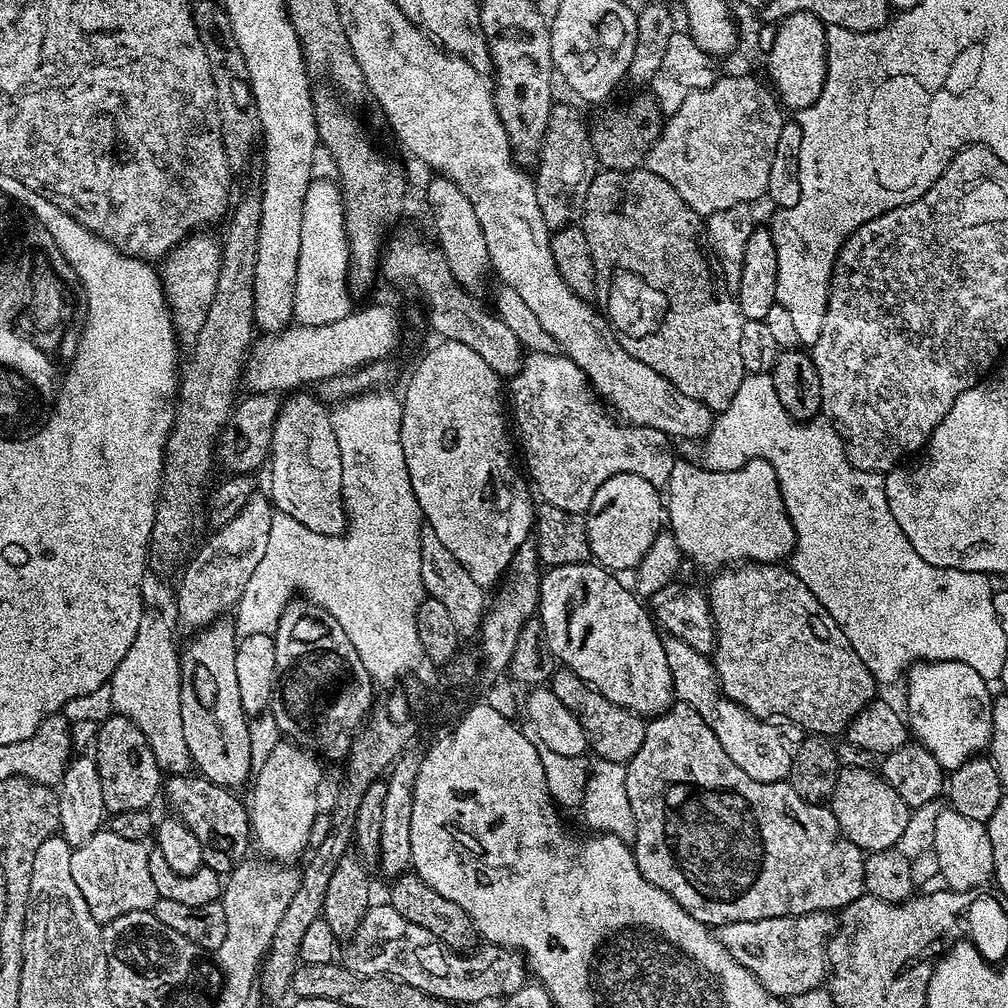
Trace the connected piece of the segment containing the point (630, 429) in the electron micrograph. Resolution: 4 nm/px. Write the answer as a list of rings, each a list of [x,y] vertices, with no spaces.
[[[528,352],[520,371],[507,381],[507,395],[512,395],[510,416],[520,427],[524,447],[523,467],[538,496],[540,491],[539,499],[558,506],[558,510],[584,514],[598,486],[614,474],[638,474],[638,478],[663,489],[678,459],[677,453],[672,453],[673,441],[662,430],[617,422],[595,395],[587,396],[580,389],[579,383],[574,361],[547,352]]]

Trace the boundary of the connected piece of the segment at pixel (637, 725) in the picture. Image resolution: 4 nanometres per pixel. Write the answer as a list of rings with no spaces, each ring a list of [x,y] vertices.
[[[563,666],[557,667],[553,672],[550,687],[554,698],[558,698],[558,702],[562,702],[562,706],[566,706],[566,710],[570,710],[570,714],[574,714],[578,722],[582,722],[582,730],[586,730],[588,746],[591,755],[594,754],[593,757],[627,764],[630,758],[634,758],[634,754],[638,754],[644,737],[645,721],[636,713],[610,702],[610,698],[606,698],[601,692],[580,680],[578,674]]]

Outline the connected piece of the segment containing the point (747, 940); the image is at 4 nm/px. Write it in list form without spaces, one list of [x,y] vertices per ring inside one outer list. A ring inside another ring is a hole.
[[[808,912],[805,916],[783,916],[782,918],[762,918],[754,922],[730,922],[719,925],[715,929],[716,941],[725,948],[743,968],[770,994],[781,998],[791,998],[805,994],[807,991],[821,987],[829,975],[828,967],[828,937],[830,935],[830,920],[827,912]]]

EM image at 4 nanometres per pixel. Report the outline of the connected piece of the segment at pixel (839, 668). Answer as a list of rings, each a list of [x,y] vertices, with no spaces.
[[[745,562],[725,567],[713,576],[716,577],[706,587],[706,595],[712,625],[716,628],[714,671],[723,695],[745,708],[751,716],[762,720],[783,718],[803,728],[805,733],[829,738],[839,737],[851,720],[877,699],[876,679],[866,670],[862,658],[854,654],[854,646],[850,646],[838,622],[830,618],[826,606],[810,594],[806,582],[802,582],[791,567],[780,562]]]

